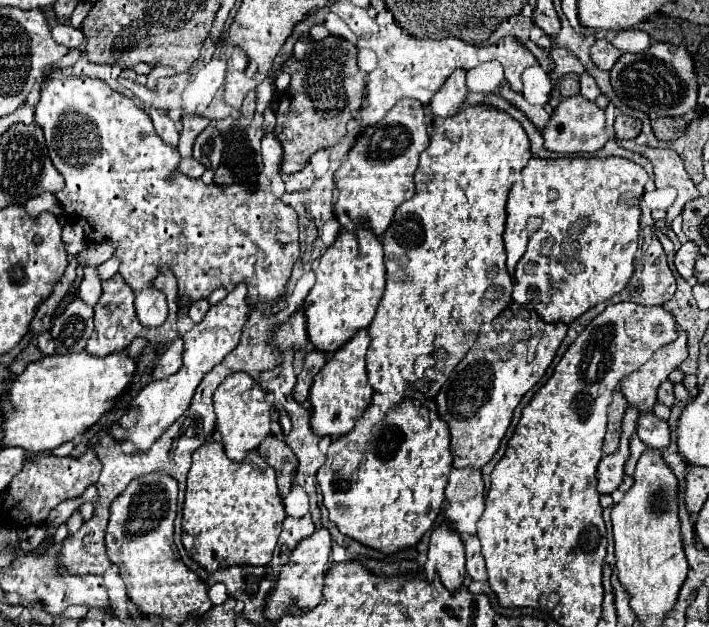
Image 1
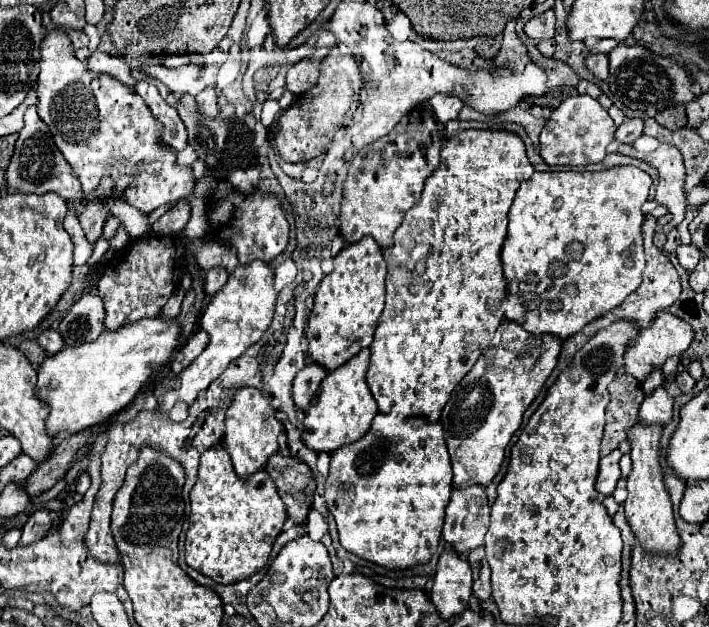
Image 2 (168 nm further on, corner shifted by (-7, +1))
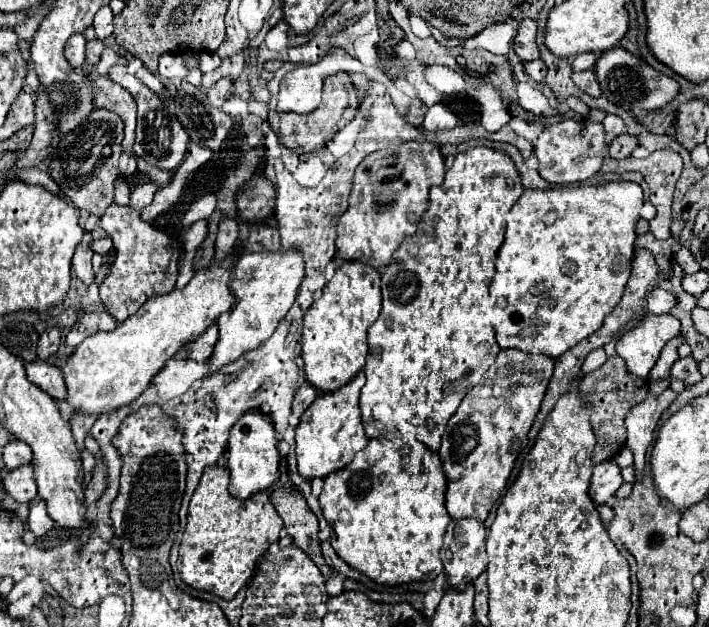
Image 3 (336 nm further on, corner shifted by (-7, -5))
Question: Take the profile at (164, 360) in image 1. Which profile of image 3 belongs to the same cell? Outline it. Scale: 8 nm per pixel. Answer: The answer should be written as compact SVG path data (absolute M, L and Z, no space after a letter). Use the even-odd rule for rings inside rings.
M212 323L212 325L208 327L208 331L204 331L204 335L200 335L192 345L182 347L176 357L178 357L178 359L206 361L206 359L212 355L216 341L218 341L218 327L216 327L216 323Z

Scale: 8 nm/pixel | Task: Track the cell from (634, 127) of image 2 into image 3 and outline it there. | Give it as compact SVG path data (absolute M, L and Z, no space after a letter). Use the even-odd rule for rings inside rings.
M624 133L624 135L616 137L616 139L608 145L608 157L612 157L612 159L624 159L624 157L628 157L628 155L634 151L636 145L638 145L638 139L636 139L634 135Z

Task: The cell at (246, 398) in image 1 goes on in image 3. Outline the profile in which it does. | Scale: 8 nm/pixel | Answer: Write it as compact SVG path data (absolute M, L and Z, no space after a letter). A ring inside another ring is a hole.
M250 411L232 427L232 441L228 441L228 469L230 469L230 493L238 499L248 499L254 493L270 491L280 477L280 453L276 431L270 419L260 411Z

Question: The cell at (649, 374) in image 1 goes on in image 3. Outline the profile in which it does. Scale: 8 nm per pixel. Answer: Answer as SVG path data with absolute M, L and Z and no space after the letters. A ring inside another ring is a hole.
M646 311L646 317L618 339L616 353L626 361L632 375L648 379L662 347L678 333L680 323L670 313L654 315Z

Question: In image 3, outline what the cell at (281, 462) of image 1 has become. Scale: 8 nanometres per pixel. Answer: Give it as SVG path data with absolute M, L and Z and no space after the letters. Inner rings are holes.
M276 487L272 491L272 505L276 507L278 515L284 519L284 527L288 535L294 539L294 545L300 547L322 571L324 579L330 579L330 565L326 563L320 543L318 543L318 519L316 515L306 507L306 501L300 493L284 491L282 487Z

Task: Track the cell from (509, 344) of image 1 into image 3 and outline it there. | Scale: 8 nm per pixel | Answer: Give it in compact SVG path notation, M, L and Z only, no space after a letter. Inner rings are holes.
M500 351L492 367L484 373L484 379L464 397L456 415L448 421L446 435L442 437L442 447L438 451L442 469L446 475L446 509L452 519L478 519L486 521L490 509L500 499L508 479L512 475L514 463L520 451L528 445L528 431L540 411L548 381L552 377L554 361L544 355L526 355L522 351Z

